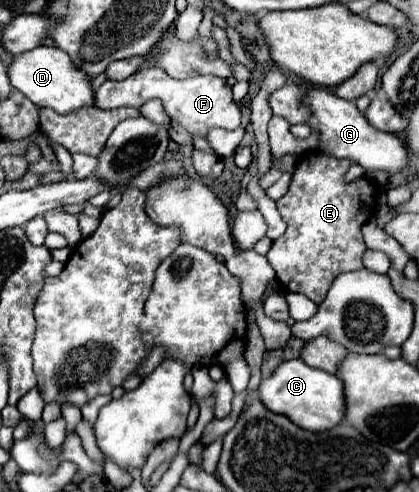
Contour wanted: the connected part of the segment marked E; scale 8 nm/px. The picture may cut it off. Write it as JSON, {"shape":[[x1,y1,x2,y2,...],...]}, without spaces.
{"shape":[[302,153,294,175,290,189,284,197,276,201,278,211,282,219,288,223,284,235,272,243,272,249,268,251,268,263,276,271,276,279,288,293,302,293,316,305,326,297,332,281,344,273,344,271,356,271,362,269,362,253,366,251,366,243,362,237,362,225,368,223,378,211,378,191,372,181,366,177,360,177,356,181,346,181,344,175,352,161,348,159,336,159,328,157,324,153]]}

